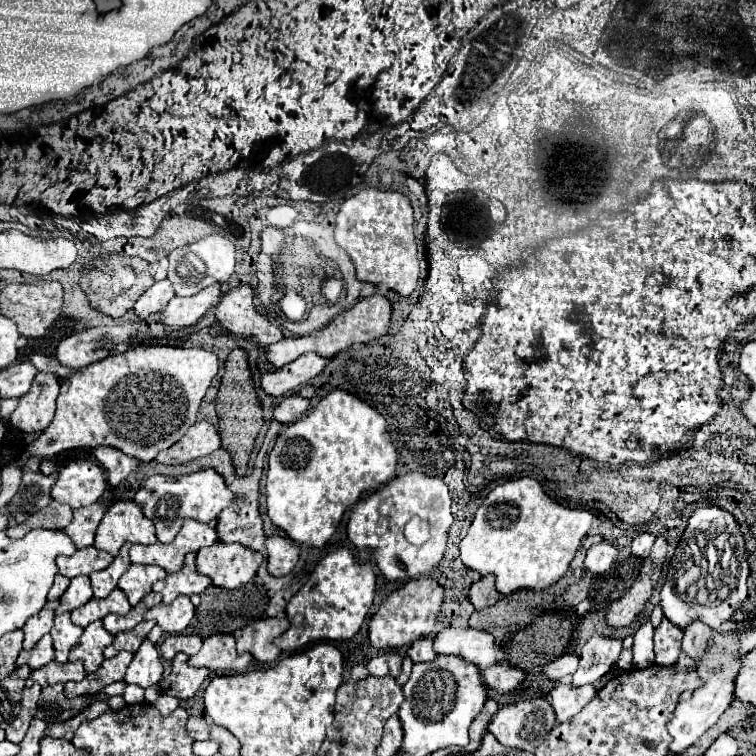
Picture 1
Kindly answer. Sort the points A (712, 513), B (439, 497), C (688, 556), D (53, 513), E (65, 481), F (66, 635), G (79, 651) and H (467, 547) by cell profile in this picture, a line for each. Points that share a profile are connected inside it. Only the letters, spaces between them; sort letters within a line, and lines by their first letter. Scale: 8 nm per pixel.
A C
B
D
E
F
G
H

